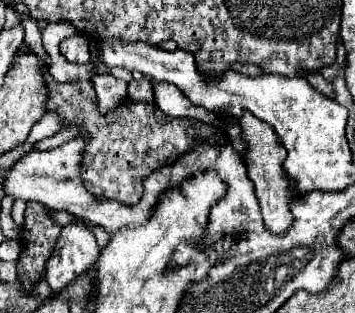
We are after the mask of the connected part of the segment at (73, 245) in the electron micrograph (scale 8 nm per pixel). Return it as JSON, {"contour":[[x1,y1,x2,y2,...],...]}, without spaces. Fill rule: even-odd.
{"contour":[[71,221,61,229,61,237,45,265,45,279,55,293,75,281,95,265,99,245,85,221]]}

